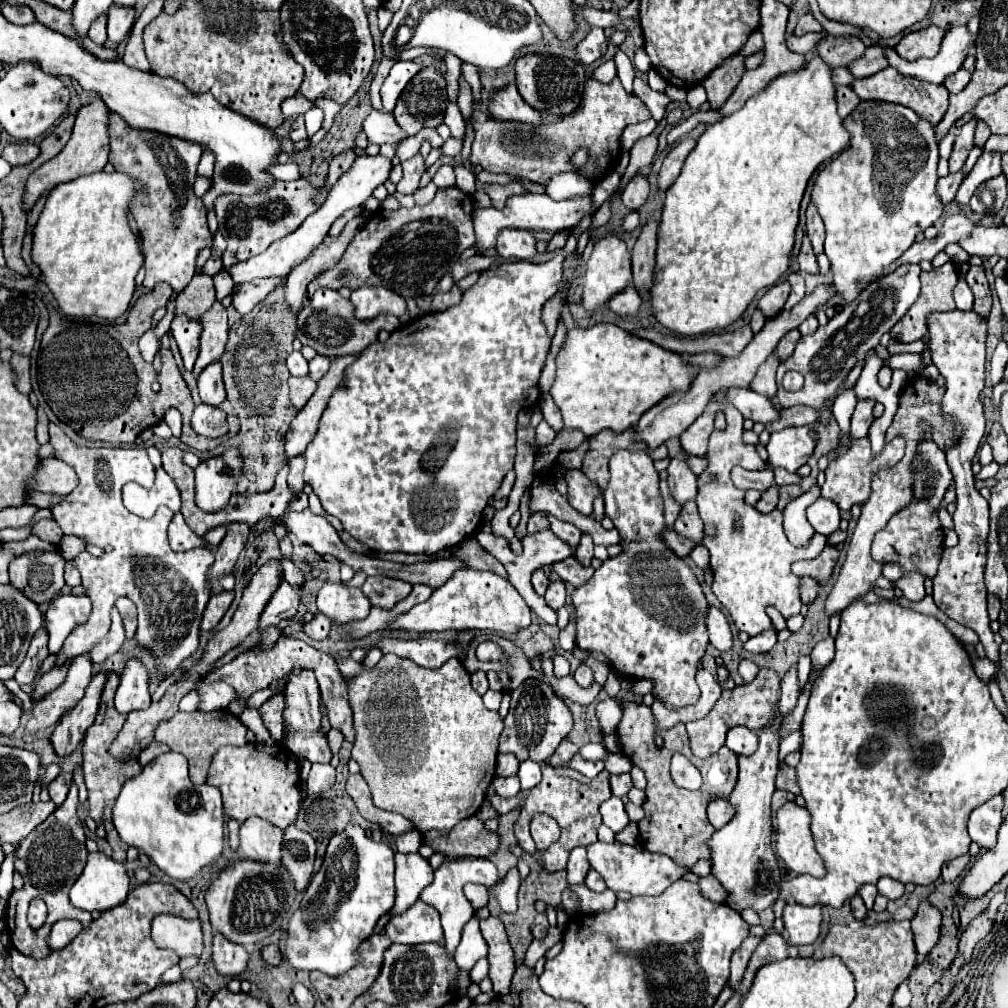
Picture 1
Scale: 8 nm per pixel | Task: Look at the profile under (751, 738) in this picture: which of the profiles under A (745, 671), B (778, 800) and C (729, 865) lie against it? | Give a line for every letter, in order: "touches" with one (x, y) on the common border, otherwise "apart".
A: apart
B: apart
C: touches (755, 749)

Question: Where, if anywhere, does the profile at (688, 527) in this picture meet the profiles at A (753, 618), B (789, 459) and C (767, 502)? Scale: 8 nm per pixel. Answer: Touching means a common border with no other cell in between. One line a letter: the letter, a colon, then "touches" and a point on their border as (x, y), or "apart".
A: touches (699, 513)
B: apart
C: apart

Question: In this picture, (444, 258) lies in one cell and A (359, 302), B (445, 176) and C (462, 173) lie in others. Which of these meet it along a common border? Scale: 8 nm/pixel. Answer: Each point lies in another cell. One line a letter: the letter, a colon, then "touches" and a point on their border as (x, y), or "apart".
A: touches (382, 286)
B: touches (445, 187)
C: touches (462, 190)

